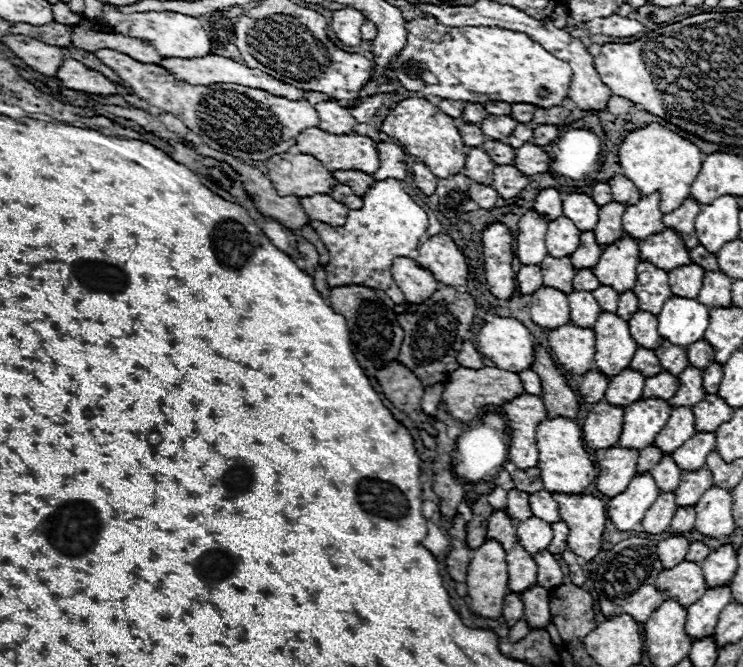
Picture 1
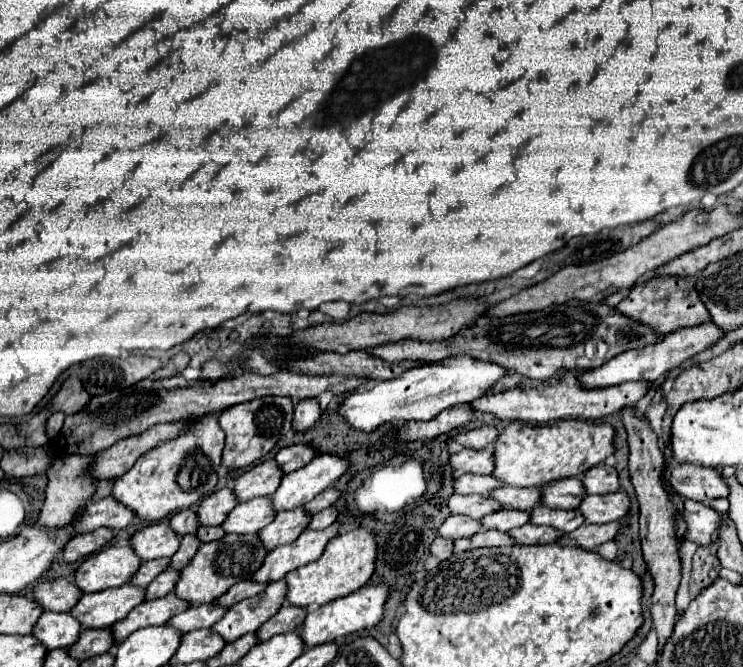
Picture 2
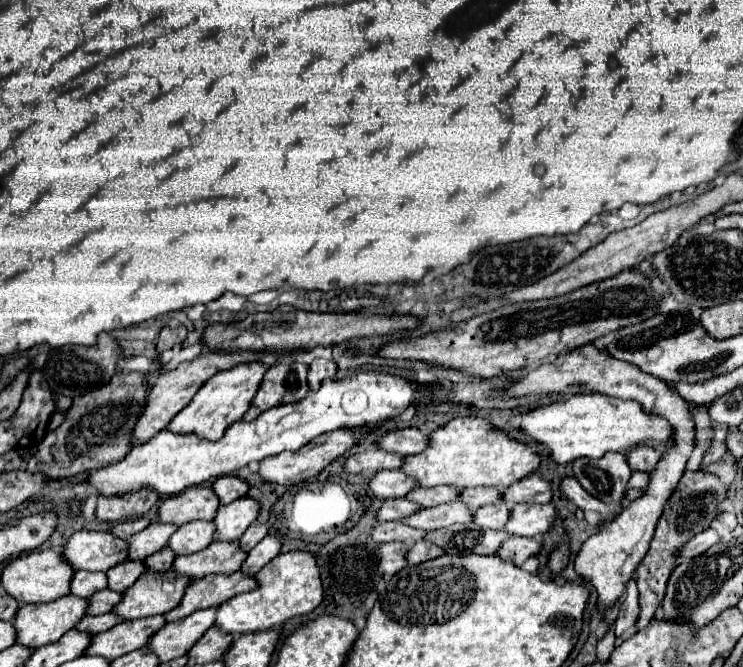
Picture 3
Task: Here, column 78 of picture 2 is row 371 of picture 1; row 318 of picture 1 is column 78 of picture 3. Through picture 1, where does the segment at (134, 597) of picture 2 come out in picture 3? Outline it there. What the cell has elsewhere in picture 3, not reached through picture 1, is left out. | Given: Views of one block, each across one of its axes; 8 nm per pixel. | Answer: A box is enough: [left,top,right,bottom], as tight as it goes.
[14,594,88,648]

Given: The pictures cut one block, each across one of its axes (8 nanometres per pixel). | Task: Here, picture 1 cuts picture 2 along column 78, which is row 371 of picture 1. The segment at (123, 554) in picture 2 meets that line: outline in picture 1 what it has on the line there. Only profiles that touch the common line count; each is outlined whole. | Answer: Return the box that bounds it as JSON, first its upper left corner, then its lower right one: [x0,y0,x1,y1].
[548,324,596,376]

